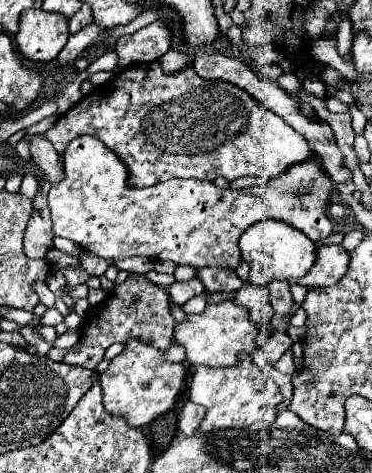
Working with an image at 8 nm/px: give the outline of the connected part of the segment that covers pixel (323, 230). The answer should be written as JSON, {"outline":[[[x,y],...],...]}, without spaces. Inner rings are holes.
{"outline":[[[79,136],[71,140],[63,154],[63,166],[67,178],[49,190],[49,208],[51,220],[55,226],[55,234],[67,240],[73,240],[83,250],[101,256],[101,258],[127,258],[127,256],[147,256],[153,260],[173,260],[175,264],[187,264],[193,268],[213,266],[237,270],[241,264],[239,252],[239,236],[255,222],[263,218],[273,218],[291,224],[301,230],[313,242],[327,240],[333,232],[333,220],[327,216],[327,208],[331,204],[333,180],[321,166],[319,156],[309,160],[307,164],[293,164],[287,168],[283,176],[275,176],[267,182],[267,186],[253,186],[247,190],[231,190],[217,188],[211,180],[167,180],[155,184],[151,188],[129,188],[127,186],[127,166],[103,146],[95,136]]]}

